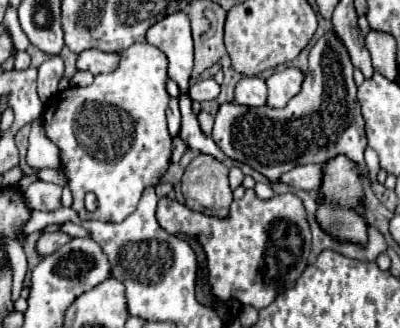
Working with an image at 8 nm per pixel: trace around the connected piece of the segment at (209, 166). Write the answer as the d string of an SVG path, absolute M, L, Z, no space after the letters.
M205 153L197 155L181 179L185 205L195 211L203 211L205 215L227 215L233 201L227 173L229 169L215 157Z

